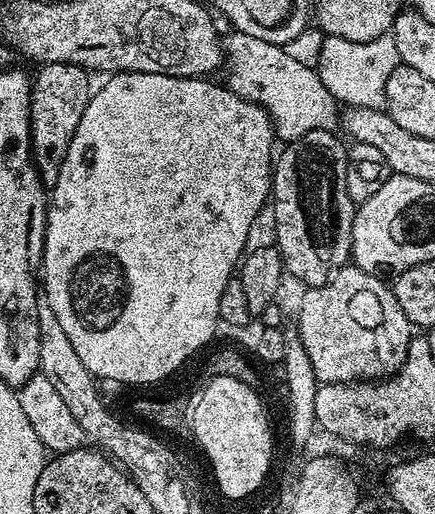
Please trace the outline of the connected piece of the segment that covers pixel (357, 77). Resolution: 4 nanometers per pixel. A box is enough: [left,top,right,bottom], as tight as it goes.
[315,33,400,110]

